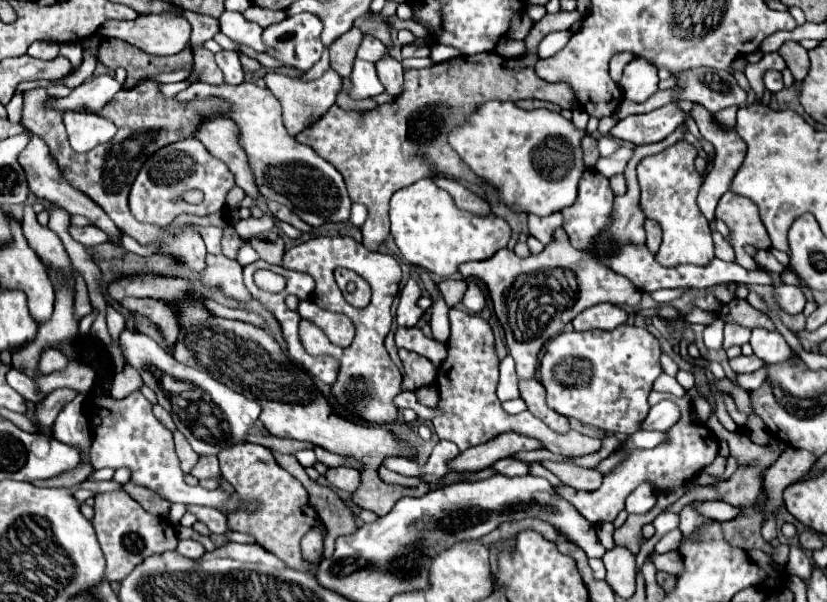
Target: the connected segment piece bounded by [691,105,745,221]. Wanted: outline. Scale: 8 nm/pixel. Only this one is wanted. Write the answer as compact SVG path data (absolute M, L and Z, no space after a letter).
M695 105L695 109L691 111L691 117L697 119L697 125L699 125L701 135L715 147L715 161L713 161L711 171L709 171L709 175L707 175L701 191L699 191L699 197L697 197L697 205L699 205L701 213L705 215L707 221L713 221L715 219L715 207L717 207L721 195L729 191L731 181L733 181L735 173L739 171L739 167L741 167L743 159L745 159L745 141L737 135L735 129L733 131L717 131L717 127L713 129L711 127L711 113L707 113L705 107L701 107L701 105Z

